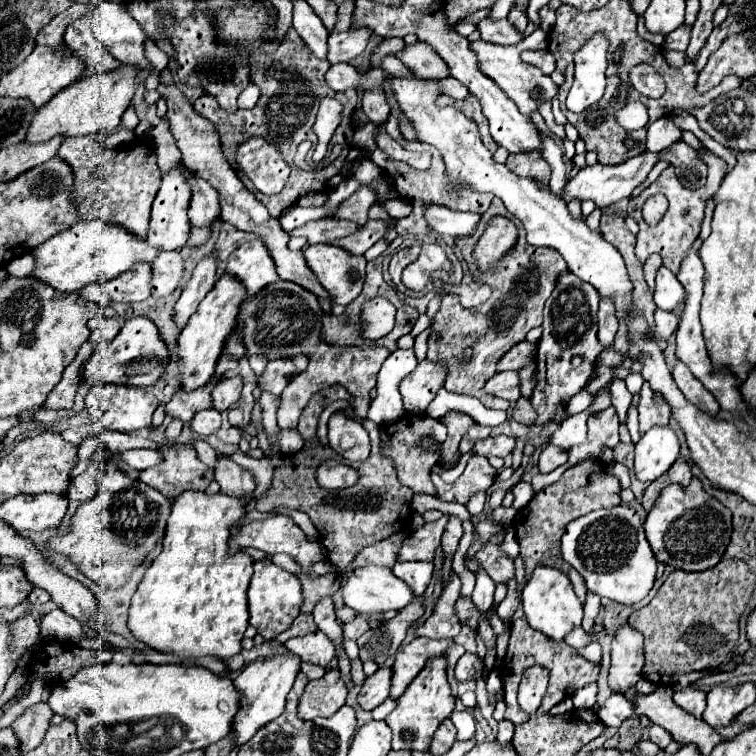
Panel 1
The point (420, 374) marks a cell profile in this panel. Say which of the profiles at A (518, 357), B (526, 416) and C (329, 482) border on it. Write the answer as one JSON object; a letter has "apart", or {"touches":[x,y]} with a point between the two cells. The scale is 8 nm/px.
{"A":"apart","B":"apart","C":"apart"}

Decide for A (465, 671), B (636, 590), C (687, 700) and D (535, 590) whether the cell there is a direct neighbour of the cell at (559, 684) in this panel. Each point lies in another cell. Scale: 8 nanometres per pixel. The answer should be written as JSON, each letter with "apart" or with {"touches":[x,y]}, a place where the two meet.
{"A":"apart","B":"apart","C":"apart","D":{"touches":[541,631]}}

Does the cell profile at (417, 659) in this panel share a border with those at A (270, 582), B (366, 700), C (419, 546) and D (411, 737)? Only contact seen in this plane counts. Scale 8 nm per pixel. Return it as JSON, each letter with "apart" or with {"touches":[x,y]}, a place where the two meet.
{"A":"apart","B":{"touches":[390,682]},"C":"apart","D":{"touches":[418,673]}}

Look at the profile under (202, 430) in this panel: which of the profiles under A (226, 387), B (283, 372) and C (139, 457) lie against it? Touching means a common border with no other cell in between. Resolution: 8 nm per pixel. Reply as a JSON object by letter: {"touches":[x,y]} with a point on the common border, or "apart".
{"A":{"touches":[217,411]},"B":"apart","C":"apart"}

